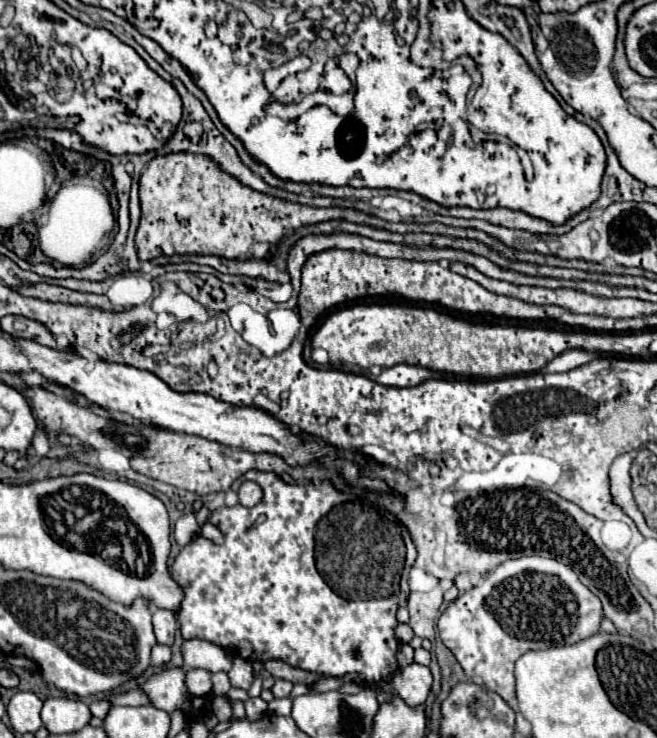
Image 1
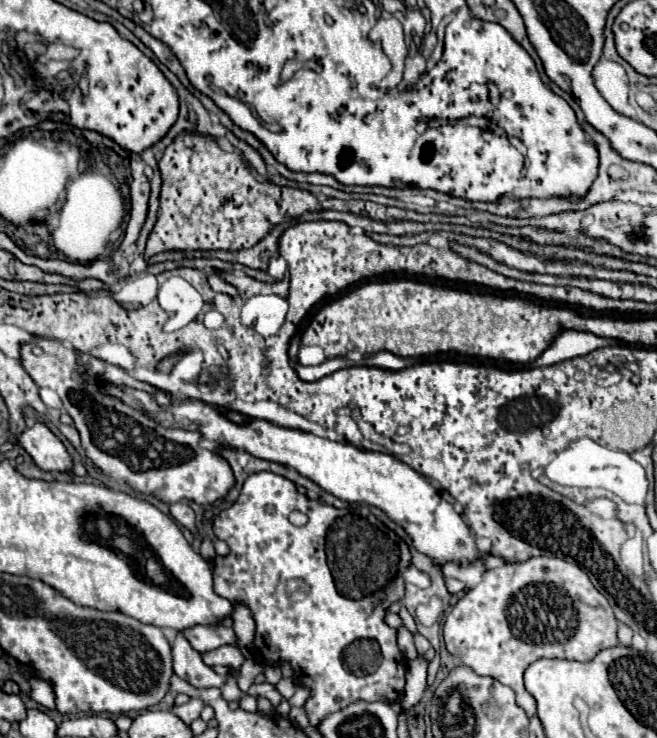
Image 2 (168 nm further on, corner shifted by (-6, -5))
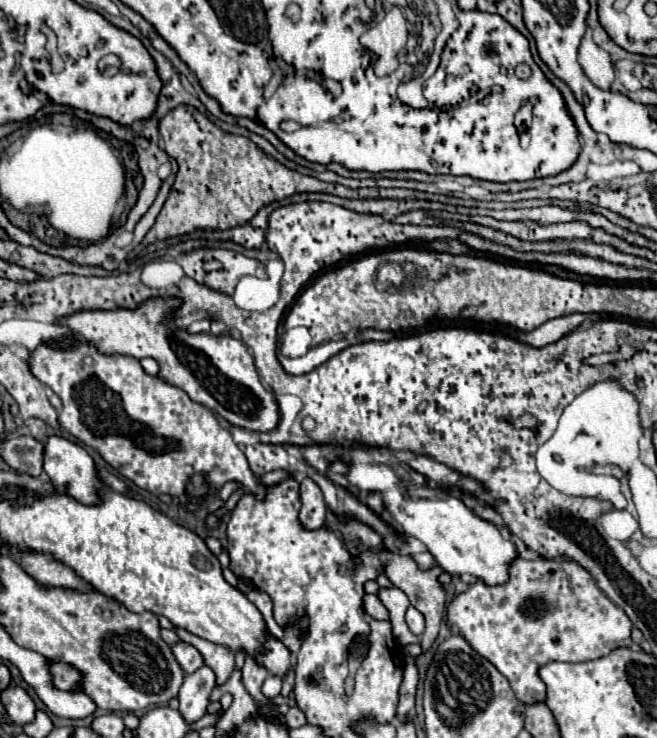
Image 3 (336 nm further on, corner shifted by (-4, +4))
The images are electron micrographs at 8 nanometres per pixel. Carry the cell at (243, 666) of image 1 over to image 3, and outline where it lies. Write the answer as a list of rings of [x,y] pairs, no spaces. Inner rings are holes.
[[[206,665],[196,669],[194,673],[184,675],[184,683],[178,693],[180,713],[186,721],[198,721],[208,707],[210,691],[214,689],[214,671]]]

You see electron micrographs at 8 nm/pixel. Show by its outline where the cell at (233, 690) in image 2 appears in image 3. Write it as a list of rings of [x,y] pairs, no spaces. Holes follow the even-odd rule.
[[[174,629],[182,641],[192,643],[204,657],[204,664],[209,666],[215,673],[216,685],[224,685],[228,677],[232,675],[236,663],[234,663],[234,651],[216,643],[210,643],[206,639],[200,639],[186,629]]]

